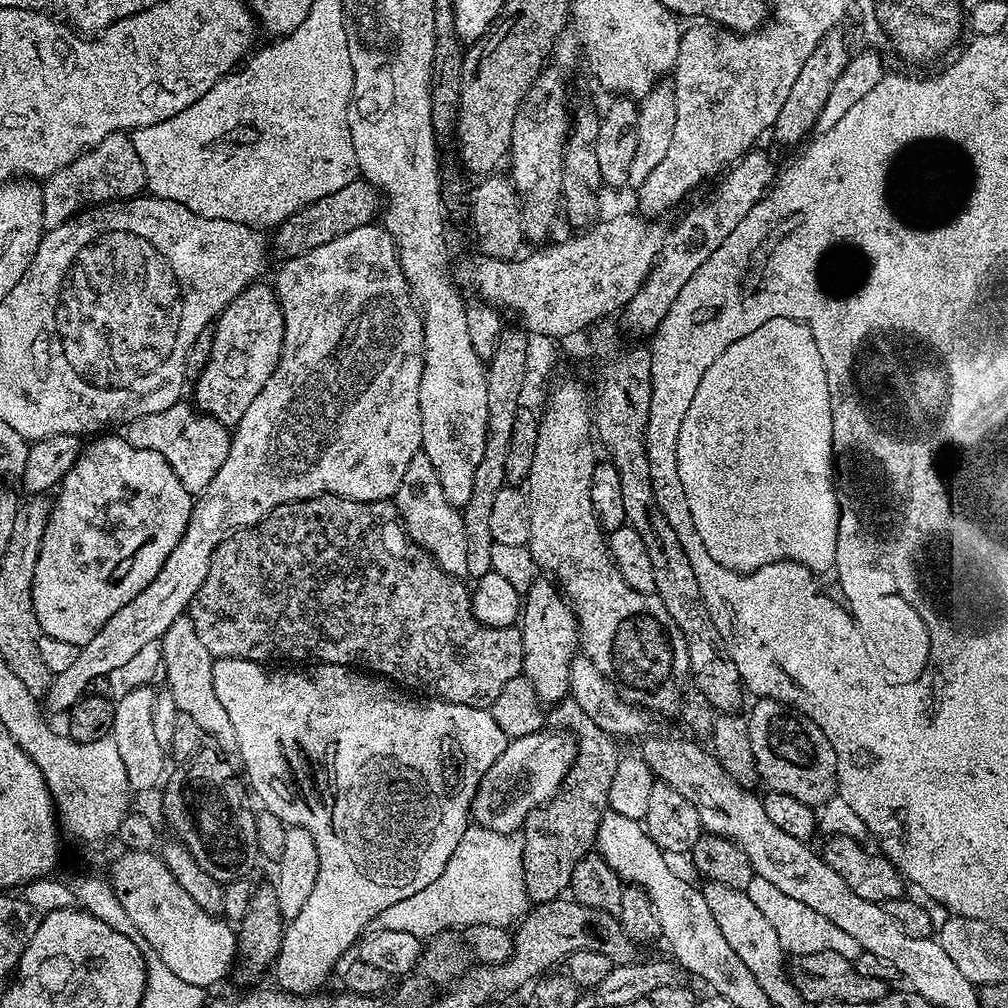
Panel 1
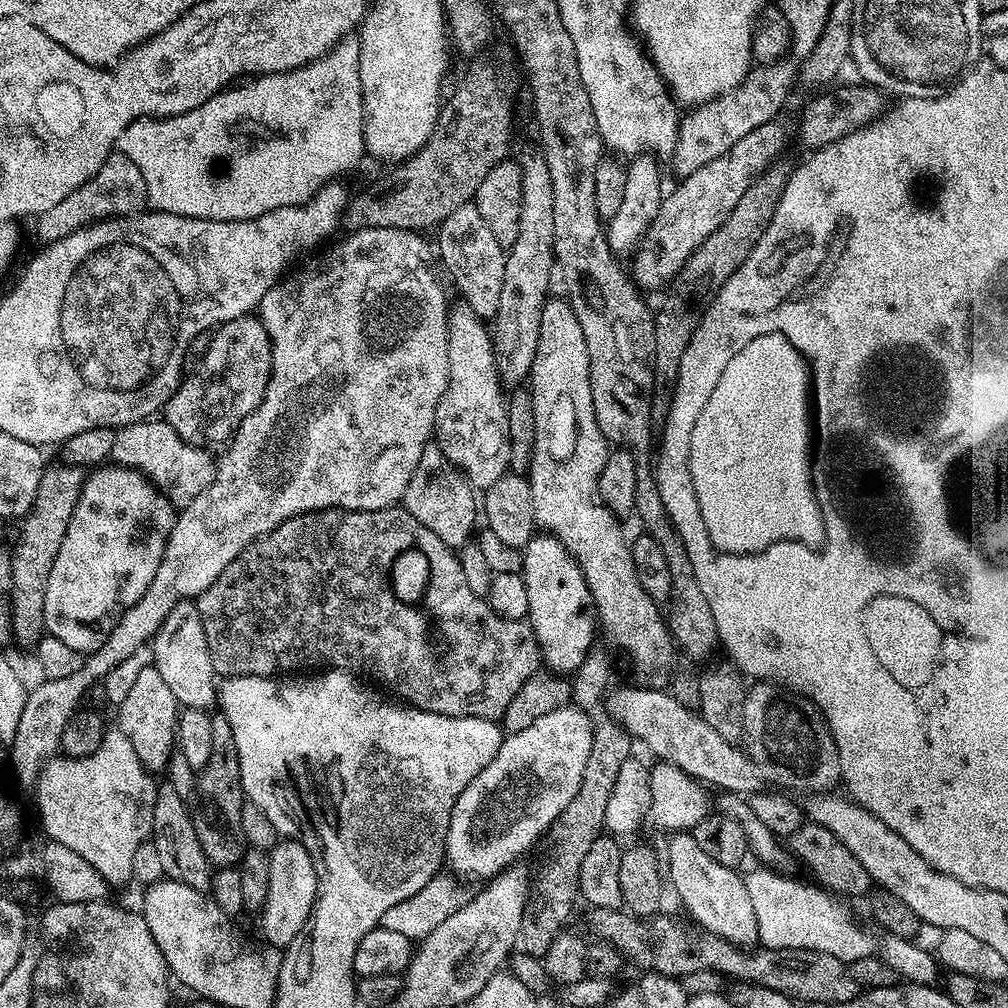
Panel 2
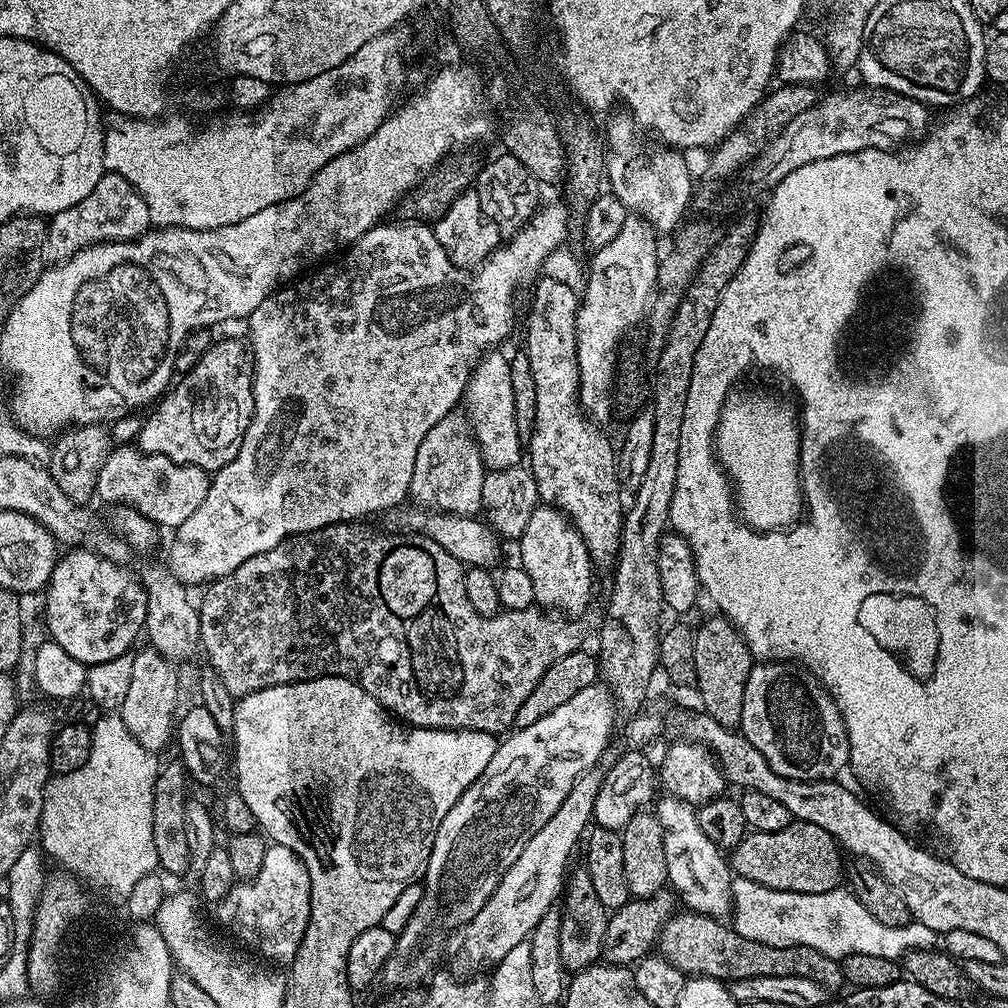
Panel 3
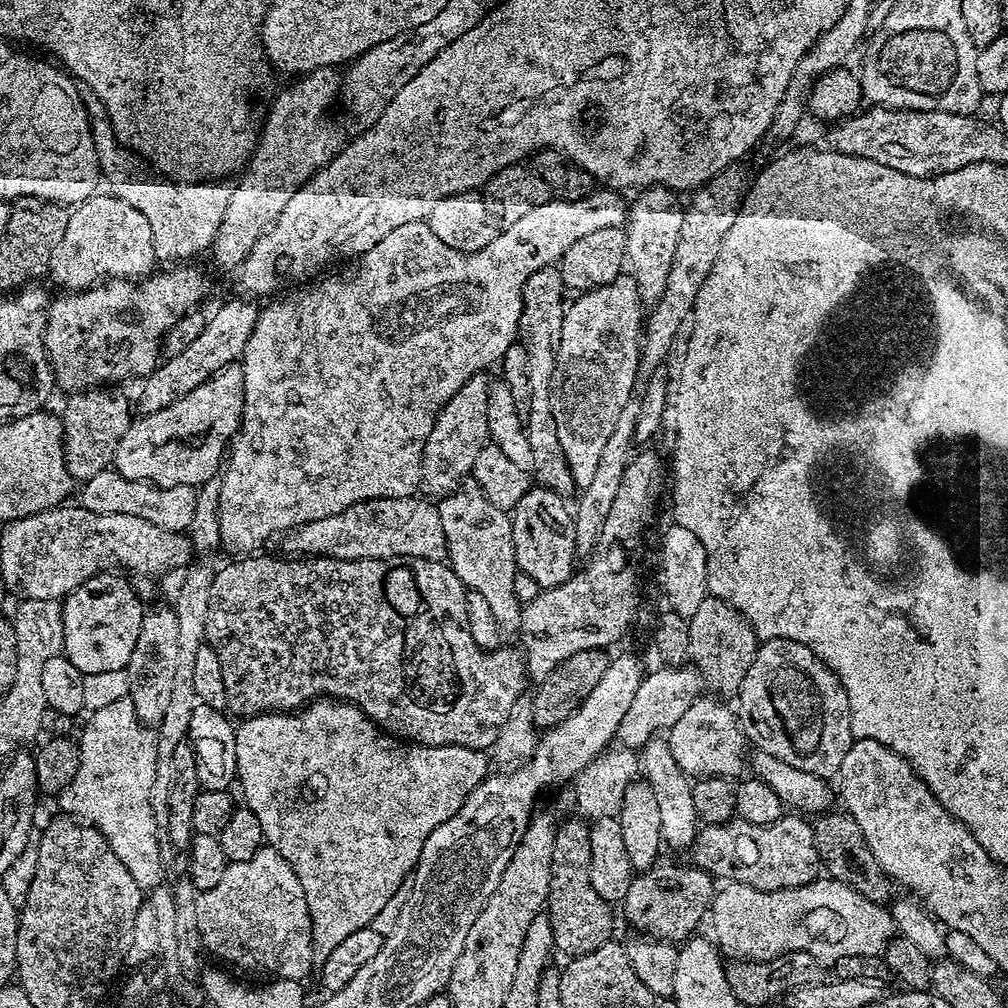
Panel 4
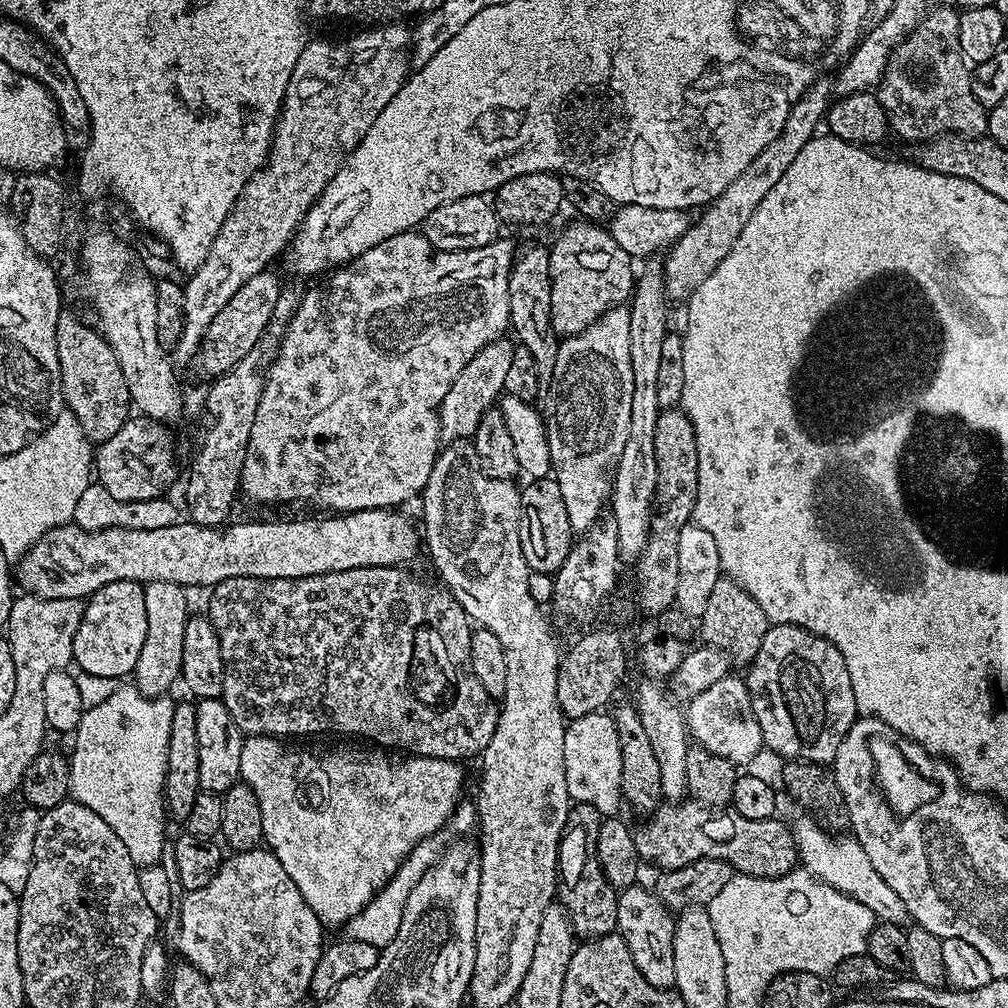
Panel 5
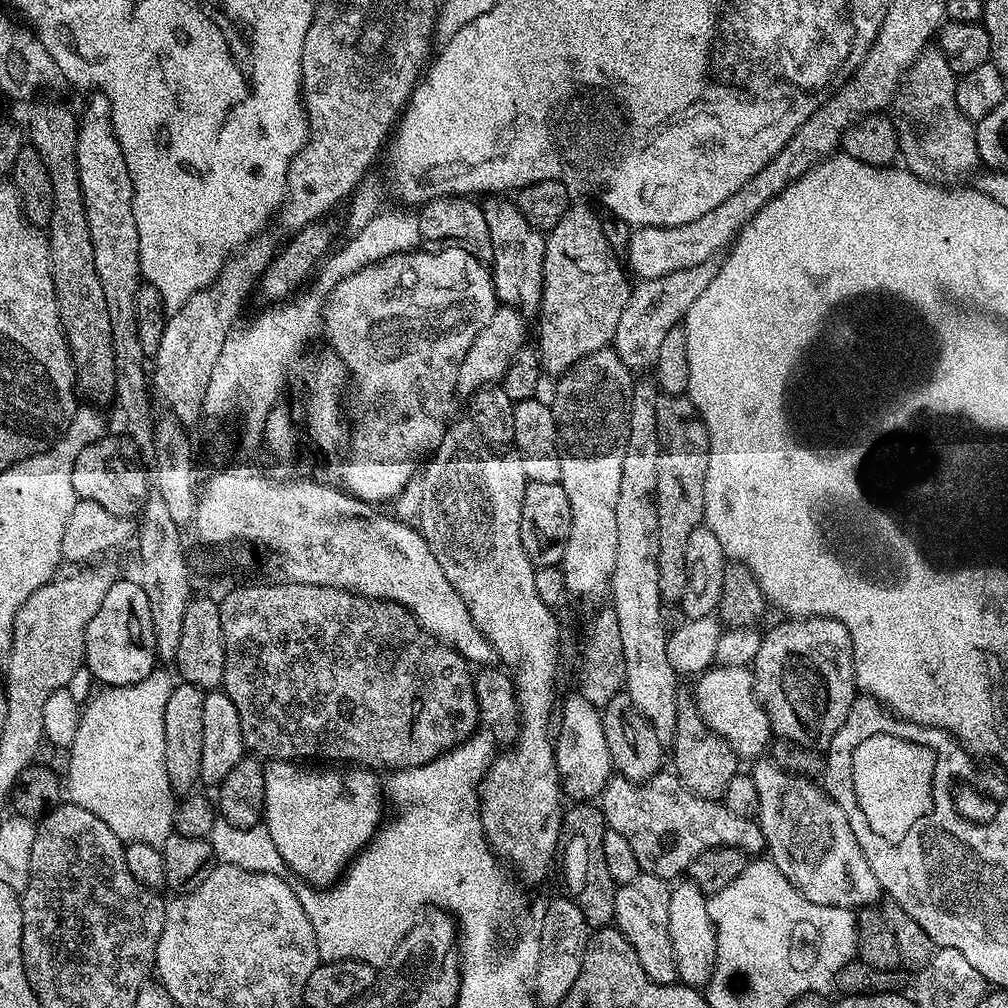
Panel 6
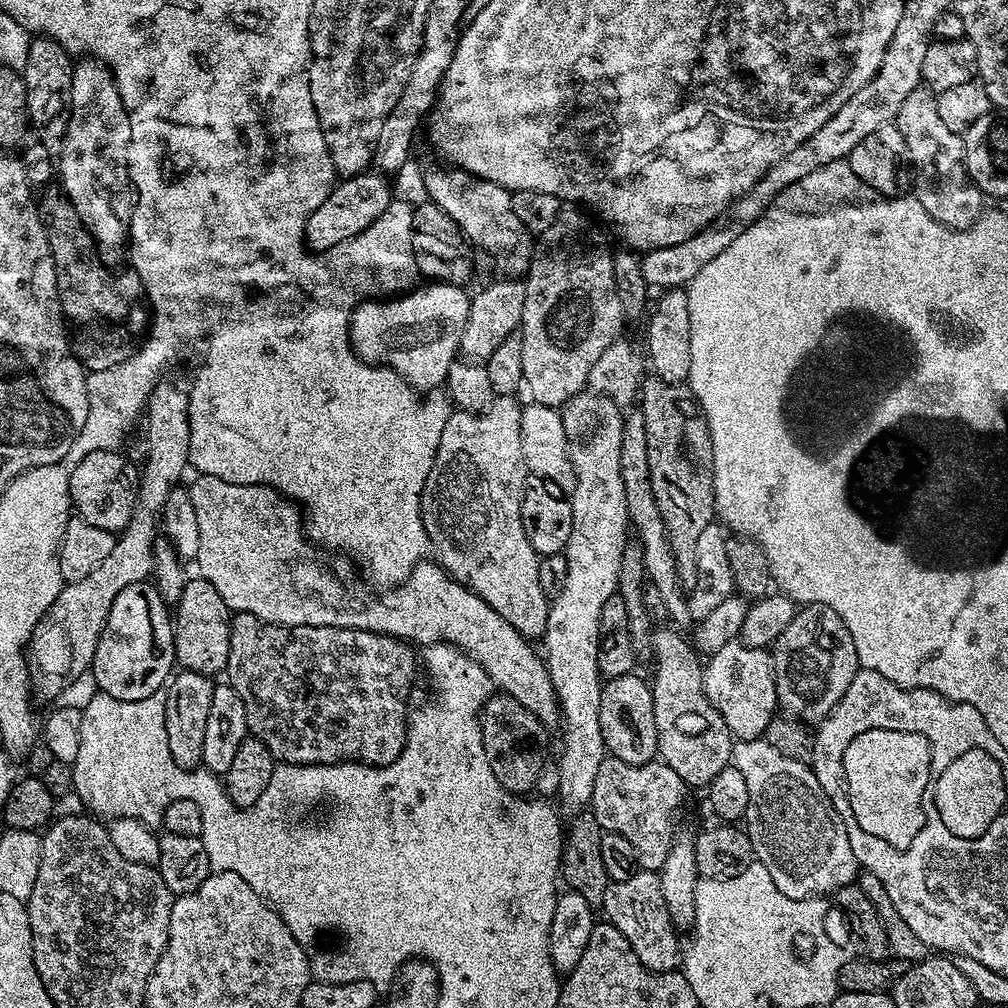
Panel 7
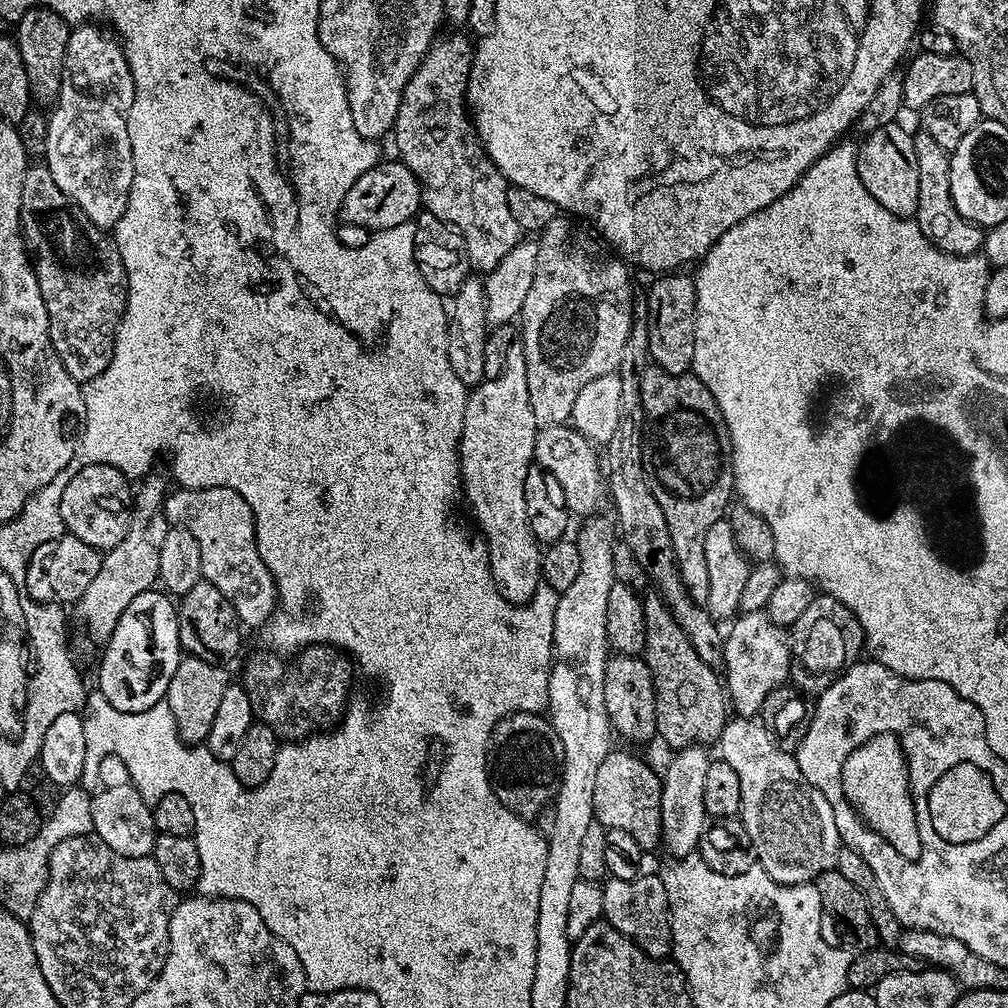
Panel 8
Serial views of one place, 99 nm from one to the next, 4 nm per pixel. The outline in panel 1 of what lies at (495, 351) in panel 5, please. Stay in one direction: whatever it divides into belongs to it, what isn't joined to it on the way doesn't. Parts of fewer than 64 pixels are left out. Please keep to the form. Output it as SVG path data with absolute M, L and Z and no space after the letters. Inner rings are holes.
M423 450L410 458L410 466L406 466L406 474L402 474L402 482L394 497L396 509L404 522L409 538L418 546L422 546L446 570L446 574L461 578L468 576L466 570L466 530L461 509L456 508L446 498L446 490L442 490L442 482L438 482L438 470L426 458Z

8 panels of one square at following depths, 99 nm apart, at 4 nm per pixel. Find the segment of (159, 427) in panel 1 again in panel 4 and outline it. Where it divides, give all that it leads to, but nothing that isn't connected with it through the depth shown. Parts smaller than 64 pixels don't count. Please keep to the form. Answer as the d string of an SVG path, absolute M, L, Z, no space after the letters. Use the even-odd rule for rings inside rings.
M109 470L83 481L81 488L79 507L98 514L134 514L134 518L146 518L146 522L154 522L162 530L184 532L194 516L197 489L190 484L157 488L146 480L128 480L122 473Z

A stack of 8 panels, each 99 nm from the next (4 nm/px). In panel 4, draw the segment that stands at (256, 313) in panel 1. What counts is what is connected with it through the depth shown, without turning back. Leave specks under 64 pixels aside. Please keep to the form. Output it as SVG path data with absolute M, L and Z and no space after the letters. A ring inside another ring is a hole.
M239 363L227 364L225 368L215 372L209 380L202 382L202 386L194 386L190 394L178 398L178 402L162 410L154 410L154 414L133 419L122 442L118 442L114 461L115 471L122 473L128 480L146 480L150 484L155 484L157 488L187 484L203 486L221 471L222 461L230 448L230 441L240 430L242 417L244 417L244 370Z

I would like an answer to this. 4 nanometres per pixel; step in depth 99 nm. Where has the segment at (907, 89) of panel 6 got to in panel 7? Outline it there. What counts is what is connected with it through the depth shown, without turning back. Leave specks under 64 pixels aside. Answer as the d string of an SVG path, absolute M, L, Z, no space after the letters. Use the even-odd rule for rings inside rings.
M927 86L915 88L902 102L895 126L906 141L906 150L914 173L914 195L940 224L947 228L968 228L985 211L986 197L968 179L964 165L963 135L942 124L938 112L937 93Z

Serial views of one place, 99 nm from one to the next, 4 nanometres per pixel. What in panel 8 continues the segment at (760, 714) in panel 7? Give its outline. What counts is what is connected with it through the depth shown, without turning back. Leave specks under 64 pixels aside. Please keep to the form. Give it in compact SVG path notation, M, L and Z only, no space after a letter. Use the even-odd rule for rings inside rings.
M767 611L745 612L731 621L724 638L724 667L722 683L727 699L740 718L752 718L763 709L766 698L775 688L785 687L789 679L790 636L781 625L775 624Z

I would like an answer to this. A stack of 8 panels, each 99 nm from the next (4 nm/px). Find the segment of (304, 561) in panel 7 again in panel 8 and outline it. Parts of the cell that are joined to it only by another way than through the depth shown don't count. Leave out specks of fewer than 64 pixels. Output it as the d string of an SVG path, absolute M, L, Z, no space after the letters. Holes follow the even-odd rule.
M182 488L164 497L169 525L183 525L198 538L202 550L203 579L209 580L234 606L241 625L259 629L277 611L276 585L270 570L256 555L256 519L248 503L233 488Z

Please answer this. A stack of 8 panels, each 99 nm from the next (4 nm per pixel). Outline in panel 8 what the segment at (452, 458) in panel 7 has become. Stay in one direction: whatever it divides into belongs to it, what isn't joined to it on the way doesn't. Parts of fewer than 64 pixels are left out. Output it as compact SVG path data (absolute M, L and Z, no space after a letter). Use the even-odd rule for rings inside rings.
M523 343L510 346L506 354L506 366L502 374L490 376L480 381L469 391L464 421L462 422L462 438L460 439L460 482L462 496L468 499L472 507L472 516L480 527L479 535L486 541L488 549L488 565L492 571L492 581L500 589L500 593L511 604L527 604L542 583L540 562L542 545L530 530L530 522L526 518L526 474L533 467L536 455L536 434L538 425L534 418L534 410L530 410L530 390L526 382L526 354Z

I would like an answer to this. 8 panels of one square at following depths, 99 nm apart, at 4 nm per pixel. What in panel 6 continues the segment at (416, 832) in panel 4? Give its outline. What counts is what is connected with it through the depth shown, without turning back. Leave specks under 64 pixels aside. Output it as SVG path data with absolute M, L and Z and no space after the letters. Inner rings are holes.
M273 760L264 769L264 819L270 838L274 846L278 846L278 854L284 860L285 869L290 873L297 872L301 881L313 886L331 886L344 875L349 864L352 863L353 856L357 856L361 848L364 848L382 827L384 816L384 804L386 796L382 791L382 780L379 780L377 773L371 768L363 766L316 766L320 768L303 768L305 765L291 760Z

